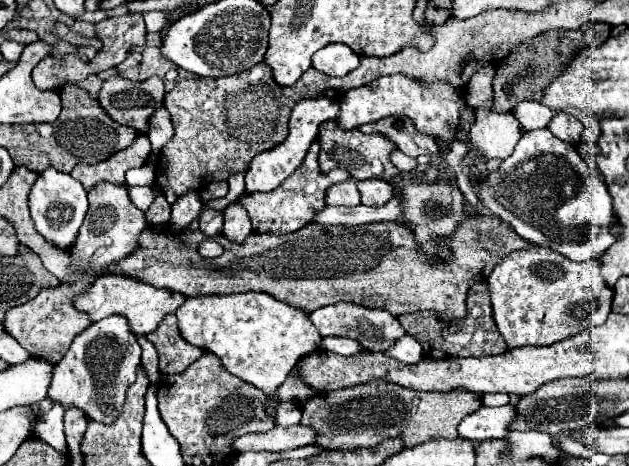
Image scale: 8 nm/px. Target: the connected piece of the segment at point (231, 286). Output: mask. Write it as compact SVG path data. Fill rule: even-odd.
M466 212L460 228L452 234L452 238L444 240L450 250L450 258L444 262L432 260L432 256L424 256L420 248L416 248L414 232L402 222L376 222L364 226L324 226L306 224L304 228L286 234L250 234L242 244L234 244L224 236L218 236L216 242L224 248L224 254L218 258L202 258L198 254L198 244L202 242L202 232L192 232L190 228L176 228L172 224L148 226L140 236L140 248L130 254L126 260L112 264L108 268L110 274L126 274L132 278L140 278L158 288L168 288L174 292L182 292L184 296L204 296L204 294L240 294L240 292L266 292L306 314L336 302L354 302L364 304L368 308L382 308L392 312L394 316L416 312L416 310L432 310L444 322L466 318L466 298L468 288L478 280L486 280L492 268L500 262L500 258L514 250L530 248L528 240L522 240L508 222L502 222L490 214L470 214Z

